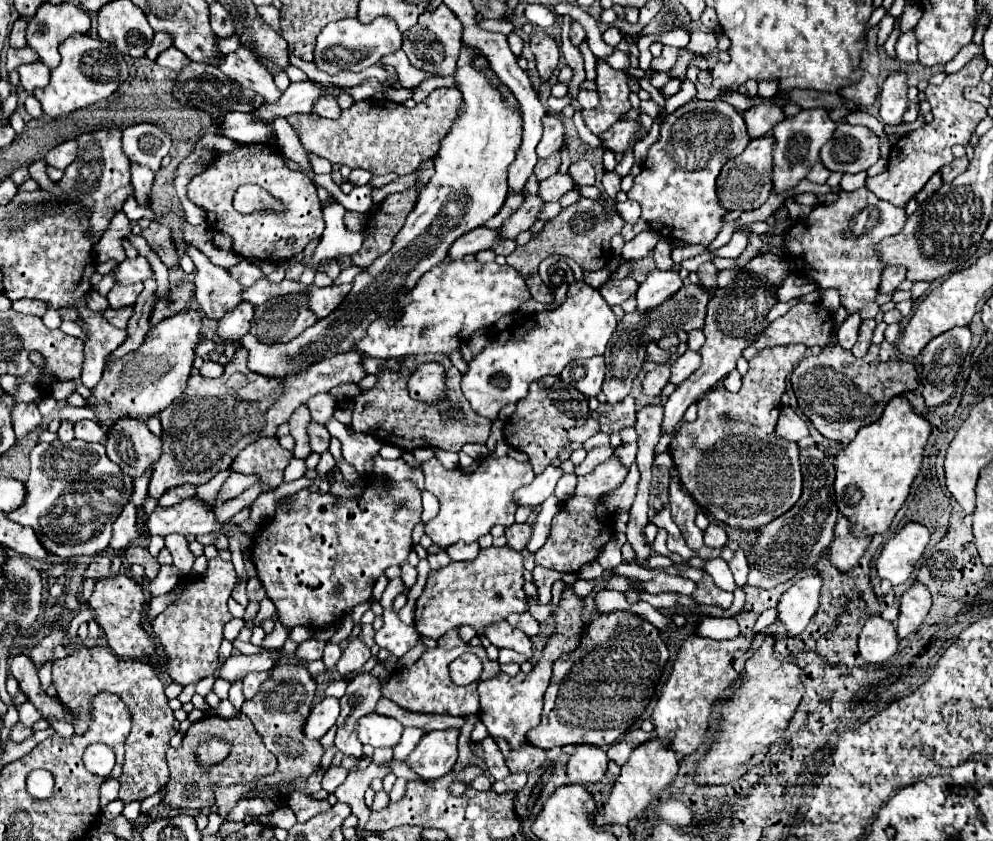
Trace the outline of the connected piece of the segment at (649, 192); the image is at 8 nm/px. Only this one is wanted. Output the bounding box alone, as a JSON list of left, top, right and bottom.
[628,100,748,246]

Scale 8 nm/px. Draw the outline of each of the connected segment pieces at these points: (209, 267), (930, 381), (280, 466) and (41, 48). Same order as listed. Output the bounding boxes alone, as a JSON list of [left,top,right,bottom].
[[184,244,242,318],[918,328,972,408],[232,436,292,488],[26,2,90,70]]

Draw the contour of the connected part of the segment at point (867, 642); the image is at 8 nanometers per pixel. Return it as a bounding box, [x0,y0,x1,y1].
[858,616,898,664]

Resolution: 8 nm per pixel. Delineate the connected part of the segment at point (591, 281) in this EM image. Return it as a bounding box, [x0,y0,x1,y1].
[583,267,610,289]

